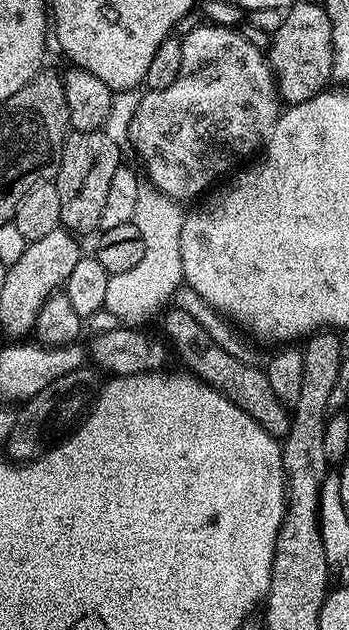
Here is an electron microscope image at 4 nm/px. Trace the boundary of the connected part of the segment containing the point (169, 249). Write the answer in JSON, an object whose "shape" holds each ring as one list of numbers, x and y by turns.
{"shape":[[142,186,139,190,139,198,135,201,135,214,131,223,139,230,139,234,143,234,143,258,136,266,131,266,131,270,110,276,107,282,106,297,104,298,106,313,109,312,119,319,116,321,131,326,142,325,141,322,155,313,158,315,170,303,171,297,184,281,181,235,183,234,183,222,186,213,181,212,181,208,182,205,178,201,165,196,158,188]]}

